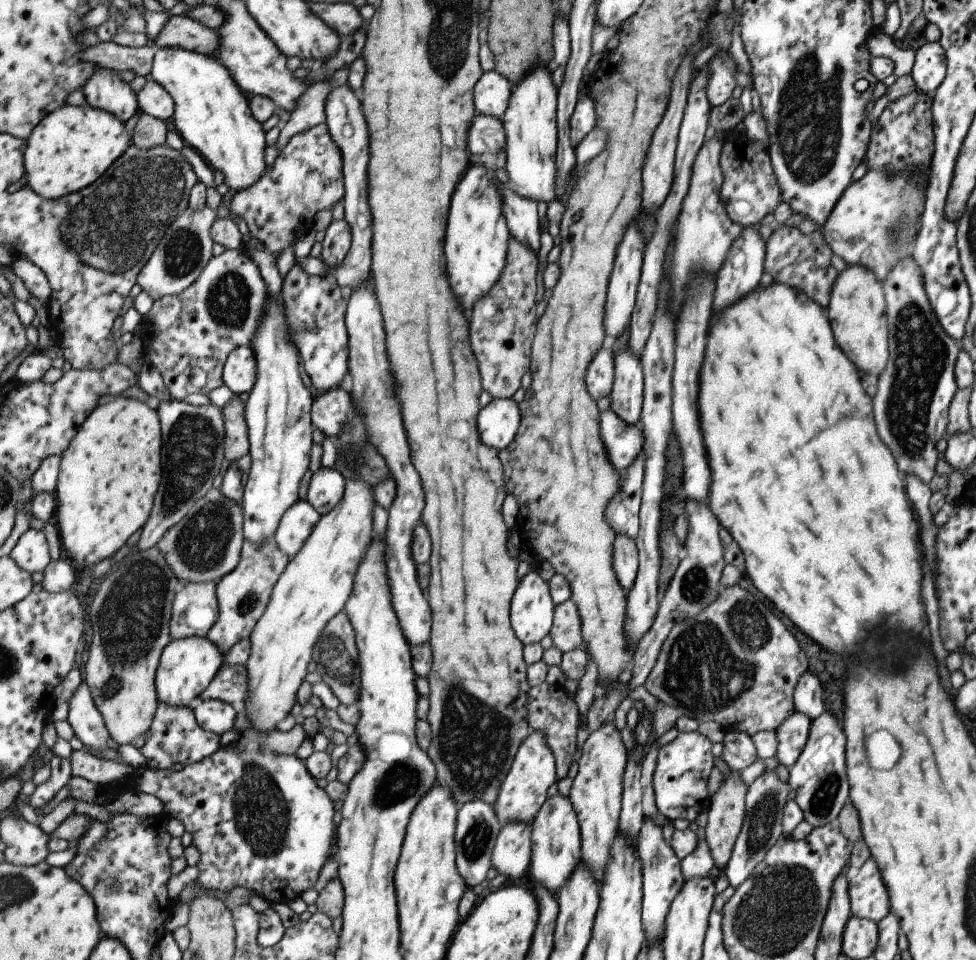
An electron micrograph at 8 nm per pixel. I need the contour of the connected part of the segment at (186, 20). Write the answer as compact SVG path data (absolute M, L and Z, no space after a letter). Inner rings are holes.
M170 16L159 34L154 48L183 48L198 54L213 54L219 46L219 36L213 28L205 28L189 16Z

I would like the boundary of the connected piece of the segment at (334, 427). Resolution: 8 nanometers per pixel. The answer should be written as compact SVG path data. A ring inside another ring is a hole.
M339 387L329 388L313 396L310 405L310 420L314 429L325 434L325 437L336 439L343 424L353 416L350 394Z

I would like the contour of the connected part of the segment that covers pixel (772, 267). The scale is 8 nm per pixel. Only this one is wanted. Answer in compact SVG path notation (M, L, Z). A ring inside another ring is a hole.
M774 224L771 236L764 244L763 268L773 278L773 282L779 282L793 290L803 292L825 311L829 304L831 286L833 286L838 272L830 264L832 251L822 240L820 232L801 234L797 227Z

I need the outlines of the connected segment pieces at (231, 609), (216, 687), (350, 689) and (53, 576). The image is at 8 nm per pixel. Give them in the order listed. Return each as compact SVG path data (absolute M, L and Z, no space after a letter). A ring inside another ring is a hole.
M273 535L269 536L267 540L259 542L259 546L244 540L237 566L215 583L217 617L207 632L206 638L211 644L215 644L215 648L223 656L239 640L248 639L251 630L266 608L276 580L279 579L287 564L288 560L283 556L283 552L277 548Z
M222 661L219 671L199 694L197 701L203 700L219 700L229 704L235 713L241 712L247 700L244 664L233 665Z
M343 611L337 612L325 626L319 638L311 650L311 660L317 663L314 672L321 677L321 681L329 686L333 696L337 698L339 705L350 706L357 704L357 698L359 698L359 660L357 660L357 646L355 645L355 636L349 620L345 617Z
M63 555L57 560L50 560L43 570L42 590L51 594L74 590L77 583L78 571L70 566L70 561Z

